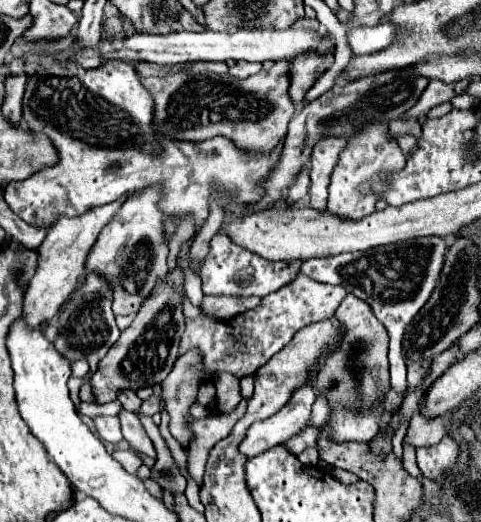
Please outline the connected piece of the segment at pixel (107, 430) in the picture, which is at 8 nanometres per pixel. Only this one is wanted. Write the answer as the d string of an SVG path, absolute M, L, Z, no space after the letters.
M96 416L94 424L96 424L96 430L98 430L98 434L100 434L102 440L114 442L114 444L122 440L120 422L118 422L116 416Z

